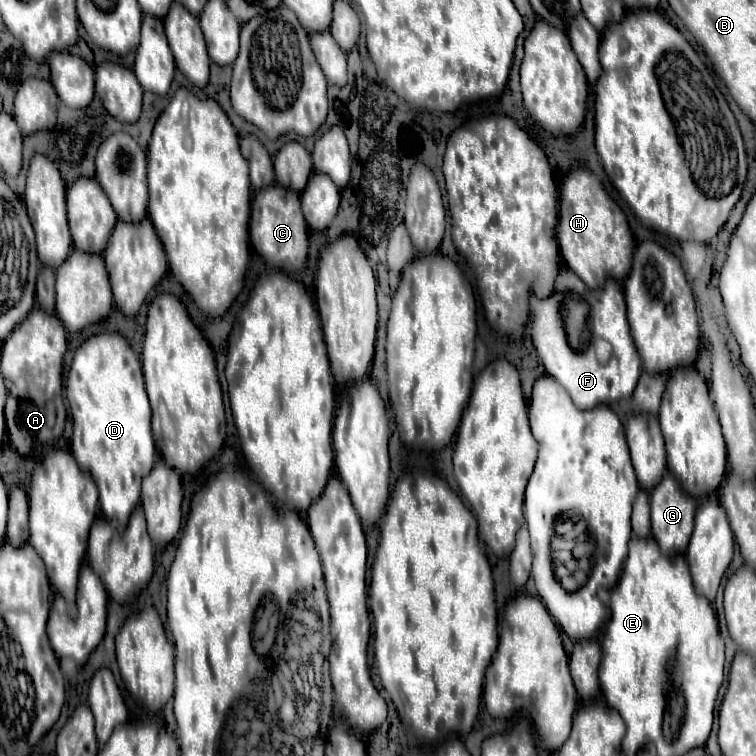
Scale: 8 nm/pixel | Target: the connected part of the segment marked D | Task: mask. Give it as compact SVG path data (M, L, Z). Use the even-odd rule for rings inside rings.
M106 330L82 342L70 366L66 398L74 420L70 450L78 466L92 472L104 518L124 528L140 502L140 482L154 464L156 444L150 430L152 414L144 392L142 364L120 332Z

